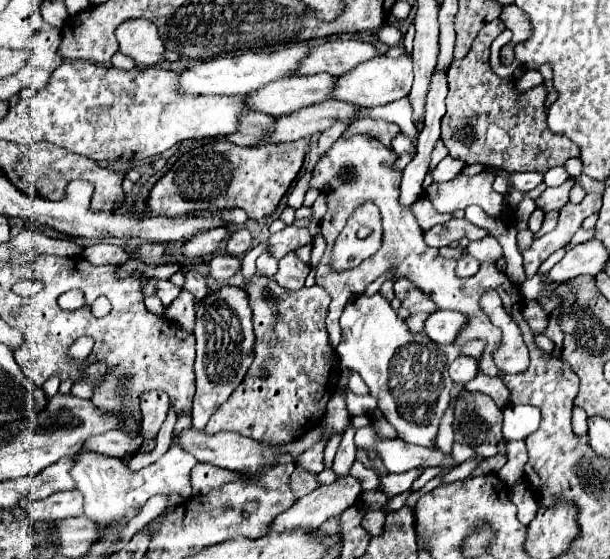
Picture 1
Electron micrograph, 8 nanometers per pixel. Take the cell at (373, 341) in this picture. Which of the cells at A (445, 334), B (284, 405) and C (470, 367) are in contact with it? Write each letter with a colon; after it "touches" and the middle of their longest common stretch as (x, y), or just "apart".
A: touches (433, 341)
B: touches (337, 356)
C: touches (455, 359)

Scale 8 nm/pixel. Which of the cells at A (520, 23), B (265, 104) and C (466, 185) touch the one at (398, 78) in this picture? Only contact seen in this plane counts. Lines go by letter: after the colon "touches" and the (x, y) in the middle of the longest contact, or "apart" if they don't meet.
A: apart
B: touches (333, 87)
C: apart

